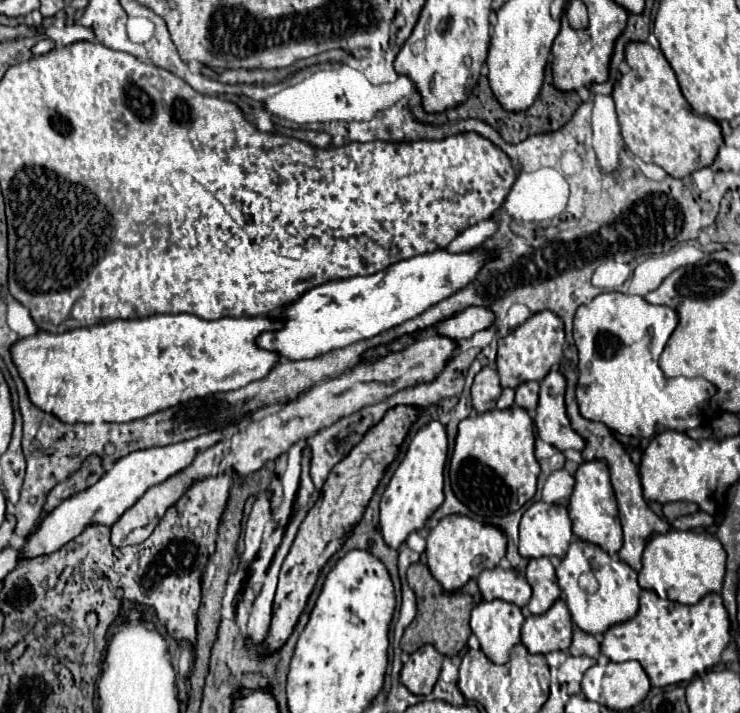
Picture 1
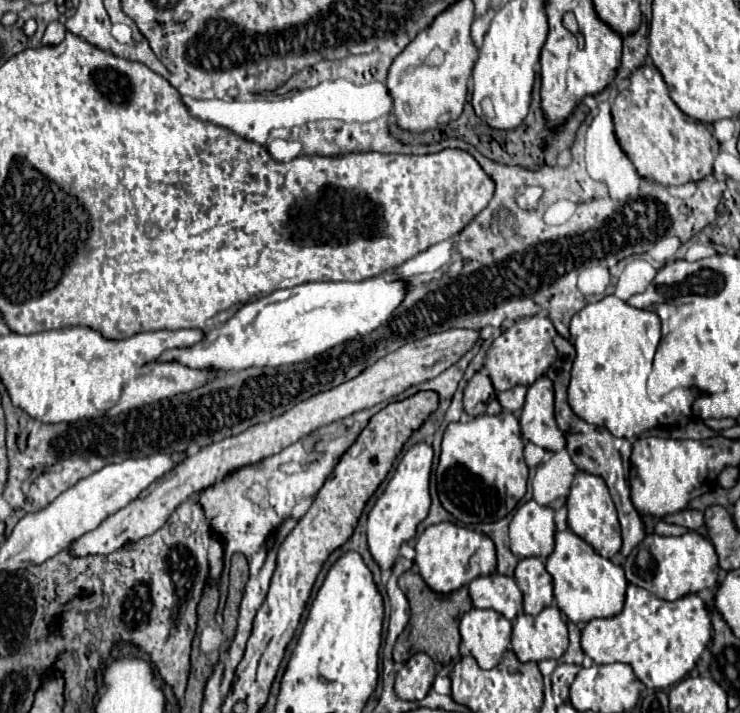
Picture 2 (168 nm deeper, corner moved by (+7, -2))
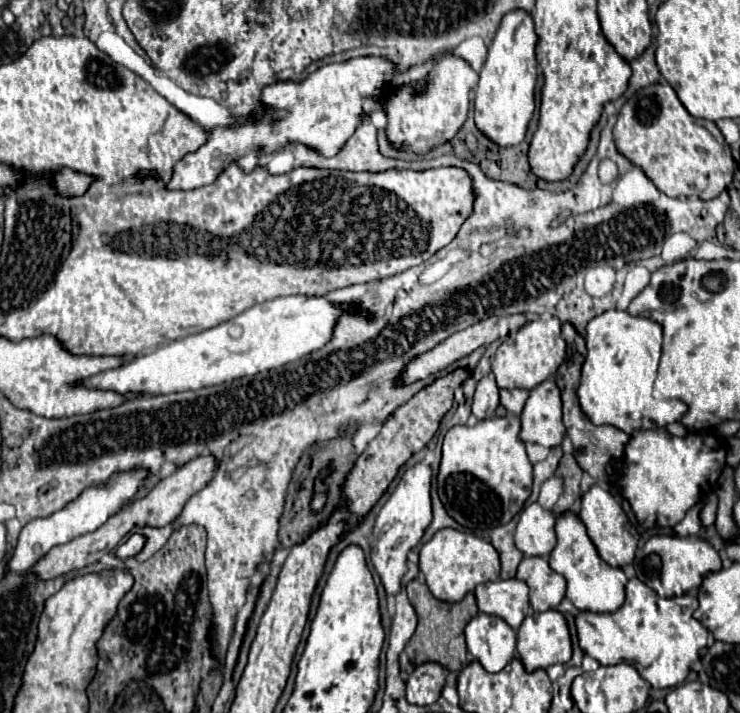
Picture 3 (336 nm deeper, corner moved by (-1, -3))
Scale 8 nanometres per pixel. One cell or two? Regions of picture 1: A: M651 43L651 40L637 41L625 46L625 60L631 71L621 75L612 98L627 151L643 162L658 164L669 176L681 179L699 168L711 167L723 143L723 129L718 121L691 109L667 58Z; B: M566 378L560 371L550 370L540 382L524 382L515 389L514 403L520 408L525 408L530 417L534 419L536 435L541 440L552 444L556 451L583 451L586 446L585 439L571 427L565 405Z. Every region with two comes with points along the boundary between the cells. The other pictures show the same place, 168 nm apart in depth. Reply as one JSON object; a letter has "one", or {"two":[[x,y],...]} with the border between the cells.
{"A":"one","B":{"two":[[540,383],[538,402],[533,418]]}}

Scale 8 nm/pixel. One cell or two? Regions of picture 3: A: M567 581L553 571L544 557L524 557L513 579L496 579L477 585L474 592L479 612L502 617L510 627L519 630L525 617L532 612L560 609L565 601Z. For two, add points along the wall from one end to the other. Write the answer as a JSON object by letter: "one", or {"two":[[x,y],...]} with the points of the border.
{"A":{"two":[[515,578],[519,578],[528,588],[528,602],[532,611]]}}

